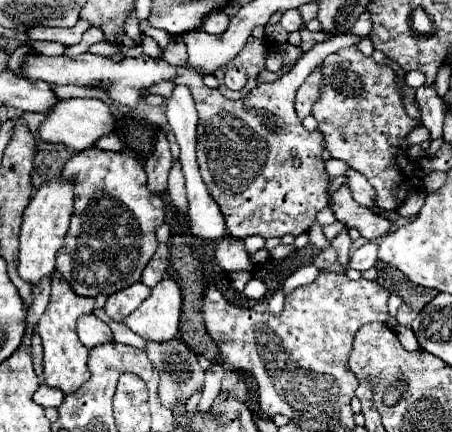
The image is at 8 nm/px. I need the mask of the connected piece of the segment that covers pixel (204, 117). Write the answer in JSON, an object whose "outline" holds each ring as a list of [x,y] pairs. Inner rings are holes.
{"outline":[[[338,34],[326,42],[316,44],[300,58],[300,62],[280,76],[276,82],[258,84],[240,100],[228,100],[220,90],[204,86],[200,74],[184,70],[174,80],[186,84],[192,92],[198,110],[198,166],[200,174],[216,198],[228,234],[234,238],[246,236],[300,236],[308,232],[316,214],[328,206],[328,186],[332,182],[326,172],[322,150],[324,134],[320,130],[306,130],[294,112],[294,94],[306,76],[322,66],[322,60],[348,46],[356,46],[362,36]]]}

